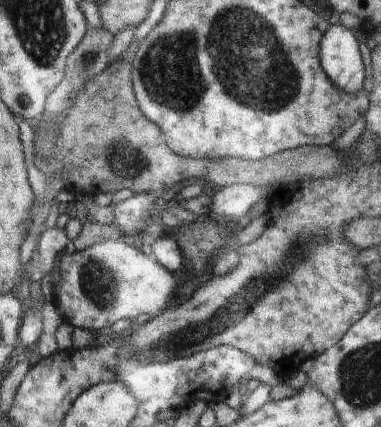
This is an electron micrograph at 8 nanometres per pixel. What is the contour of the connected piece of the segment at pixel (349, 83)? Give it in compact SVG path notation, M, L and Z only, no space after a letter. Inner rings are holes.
M330 26L320 44L321 67L333 88L344 95L364 88L365 65L358 37L343 26Z

